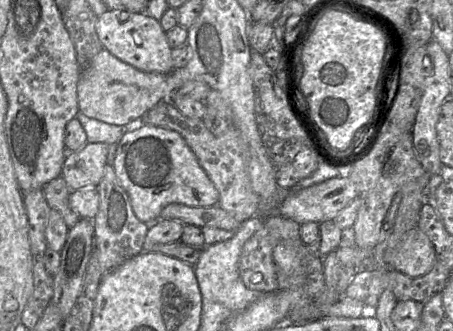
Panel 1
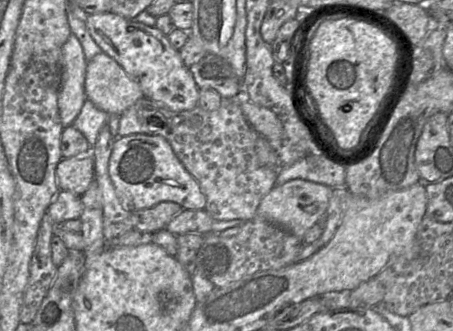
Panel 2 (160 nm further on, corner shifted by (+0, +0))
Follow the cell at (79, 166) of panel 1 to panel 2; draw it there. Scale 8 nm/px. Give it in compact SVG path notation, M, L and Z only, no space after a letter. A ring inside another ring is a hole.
M89 152L83 156L63 158L57 165L56 177L60 191L82 196L95 179L95 161Z

